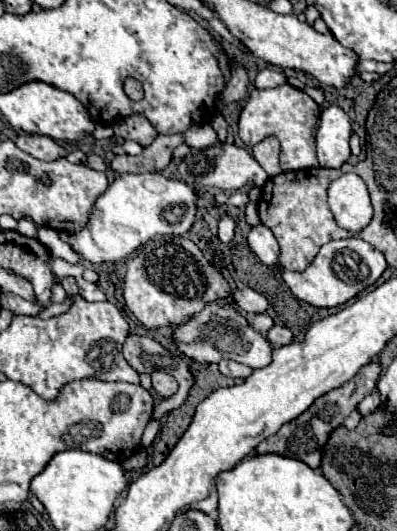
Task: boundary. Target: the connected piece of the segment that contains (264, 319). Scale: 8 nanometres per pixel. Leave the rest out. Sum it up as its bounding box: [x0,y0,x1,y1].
[250,315,274,335]

